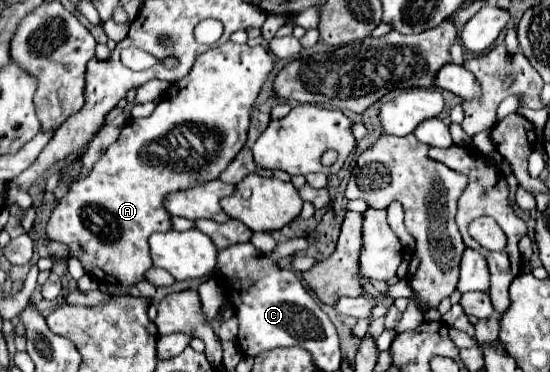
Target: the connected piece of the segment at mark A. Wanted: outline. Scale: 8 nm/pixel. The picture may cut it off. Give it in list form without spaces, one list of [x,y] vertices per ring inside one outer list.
[[[227,41],[203,53],[187,77],[169,85],[167,93],[159,99],[155,111],[149,117],[127,121],[119,139],[109,145],[99,161],[95,161],[89,175],[71,183],[69,191],[63,199],[59,199],[47,221],[47,237],[69,245],[71,257],[77,257],[83,263],[85,273],[99,279],[101,283],[119,283],[131,287],[139,281],[145,281],[145,273],[151,269],[147,239],[155,231],[171,229],[163,199],[171,191],[189,189],[197,183],[217,179],[219,173],[233,161],[247,141],[249,109],[271,69],[273,59],[263,45],[249,47]]]

